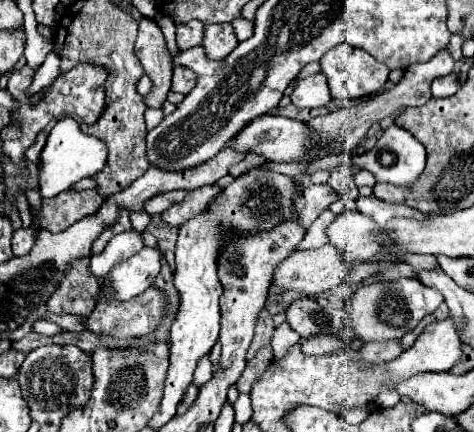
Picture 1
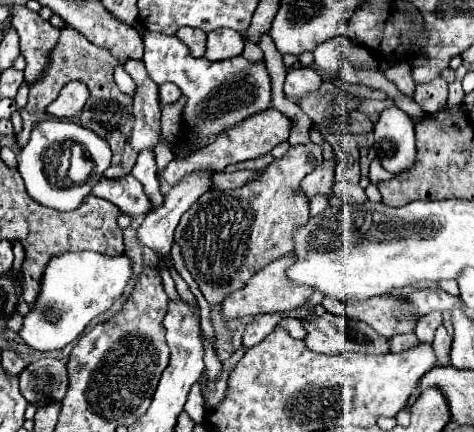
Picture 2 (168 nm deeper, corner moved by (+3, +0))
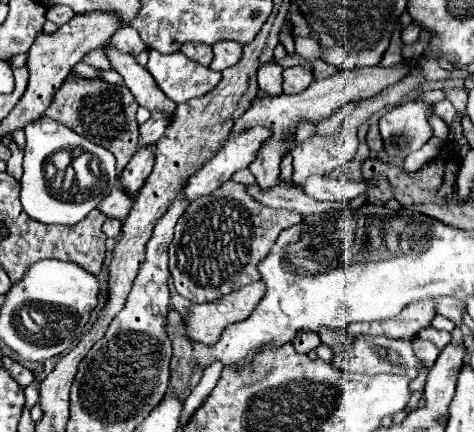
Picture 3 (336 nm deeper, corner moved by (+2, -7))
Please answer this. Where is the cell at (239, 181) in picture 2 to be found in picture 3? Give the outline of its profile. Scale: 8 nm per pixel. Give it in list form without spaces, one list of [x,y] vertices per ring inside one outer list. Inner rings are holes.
[[[251,184],[251,186],[247,186],[247,194],[251,194],[255,200],[259,200],[265,206],[297,210],[303,216],[307,216],[311,212],[327,212],[329,208],[335,206],[331,202],[317,202],[299,188],[275,186],[275,188],[271,188],[271,192],[259,192],[259,188],[255,188],[255,184]]]

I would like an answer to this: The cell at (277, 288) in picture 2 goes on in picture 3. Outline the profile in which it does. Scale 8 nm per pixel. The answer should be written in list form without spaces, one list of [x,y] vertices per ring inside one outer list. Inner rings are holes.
[[[259,280],[249,286],[243,286],[237,292],[231,292],[229,296],[221,296],[219,300],[193,306],[189,320],[185,322],[187,338],[199,340],[209,346],[215,344],[223,328],[235,322],[243,322],[247,320],[247,316],[251,316],[255,304],[259,304],[259,300],[263,298],[263,292],[265,284],[263,280]]]

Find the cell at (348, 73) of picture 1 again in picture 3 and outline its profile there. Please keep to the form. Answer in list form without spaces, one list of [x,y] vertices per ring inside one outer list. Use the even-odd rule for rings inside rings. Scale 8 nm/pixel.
[[[297,38],[295,50],[305,60],[321,60],[323,58],[323,46],[313,38]]]

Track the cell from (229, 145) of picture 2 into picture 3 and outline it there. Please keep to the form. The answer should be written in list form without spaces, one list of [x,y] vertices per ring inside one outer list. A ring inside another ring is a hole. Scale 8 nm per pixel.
[[[401,62],[401,64],[391,66],[391,68],[381,68],[381,66],[359,68],[353,72],[339,72],[331,78],[315,80],[305,92],[299,92],[299,94],[281,94],[281,96],[257,98],[251,104],[251,108],[233,124],[235,134],[245,132],[247,128],[253,128],[253,126],[271,128],[271,136],[263,142],[263,148],[259,148],[253,164],[249,164],[249,170],[255,174],[257,184],[261,188],[275,186],[275,180],[279,176],[281,158],[291,148],[291,144],[295,144],[295,132],[297,132],[299,122],[319,124],[319,120],[327,120],[327,116],[333,116],[345,102],[357,102],[357,100],[371,98],[371,96],[379,94],[383,88],[399,82],[411,68],[413,66],[407,66],[407,62]]]

